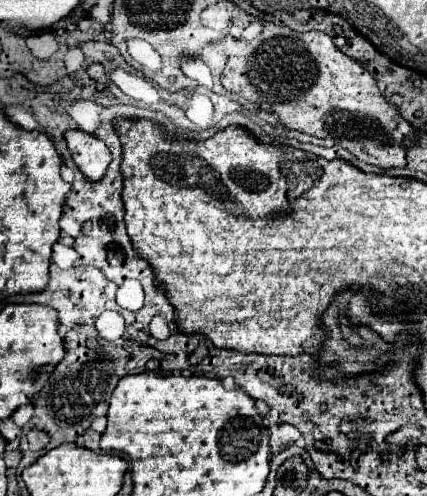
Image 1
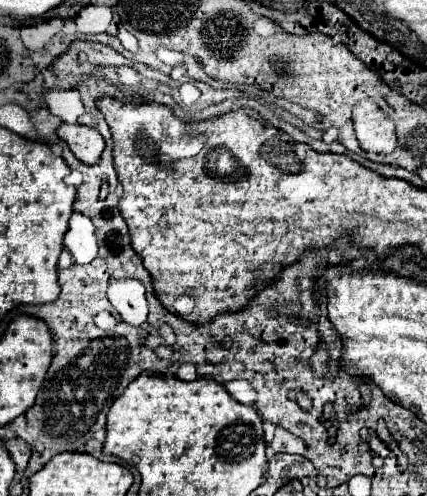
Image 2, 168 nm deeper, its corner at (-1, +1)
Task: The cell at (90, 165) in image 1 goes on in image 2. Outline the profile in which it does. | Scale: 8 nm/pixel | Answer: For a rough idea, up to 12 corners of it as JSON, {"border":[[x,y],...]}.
{"border":[[61,124],[57,134],[77,160],[99,164],[105,140],[95,128]]}

